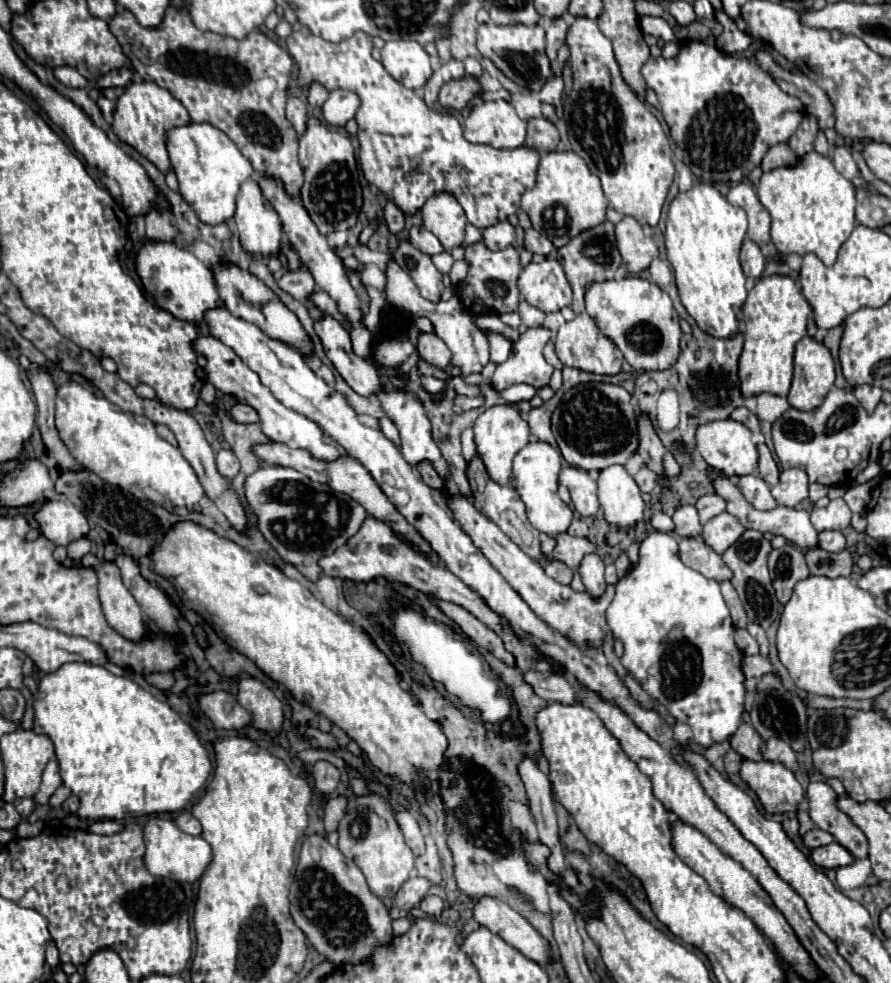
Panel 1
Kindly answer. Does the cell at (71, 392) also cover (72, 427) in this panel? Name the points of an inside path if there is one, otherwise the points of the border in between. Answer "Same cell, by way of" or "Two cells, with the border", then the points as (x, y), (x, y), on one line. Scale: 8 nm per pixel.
Same cell, by way of (73, 410)

